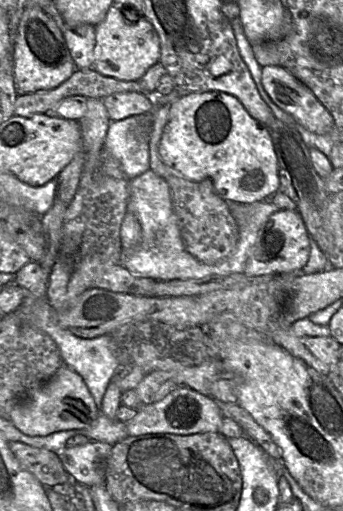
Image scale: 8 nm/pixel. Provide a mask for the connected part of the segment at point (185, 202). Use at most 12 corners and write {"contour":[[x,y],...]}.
{"contour":[[169,106],[151,111],[150,169],[170,188],[186,250],[215,263],[235,251],[238,226],[210,182],[162,161]]}

